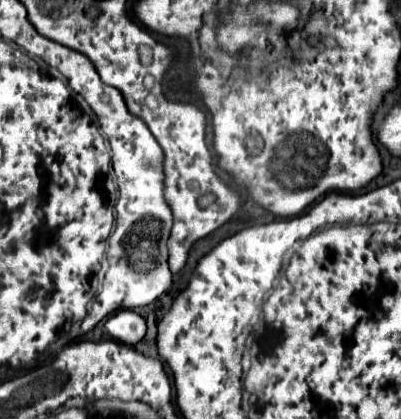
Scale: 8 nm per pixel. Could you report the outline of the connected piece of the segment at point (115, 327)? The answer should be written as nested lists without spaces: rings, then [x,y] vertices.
[[[119,310],[105,322],[107,332],[117,342],[123,342],[127,346],[137,344],[145,336],[145,320],[135,314],[133,310]]]

